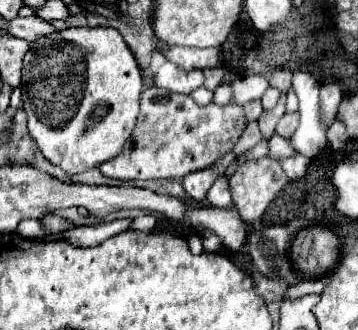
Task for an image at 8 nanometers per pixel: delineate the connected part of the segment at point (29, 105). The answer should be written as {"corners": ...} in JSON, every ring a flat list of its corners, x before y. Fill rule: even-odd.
{"corners":[[72,27,40,37,30,45,24,57,20,89,22,109,28,113,28,131,38,143,38,149,50,163,64,169,68,177,76,177,120,153,136,125,138,99,144,83,134,53,116,29]]}

